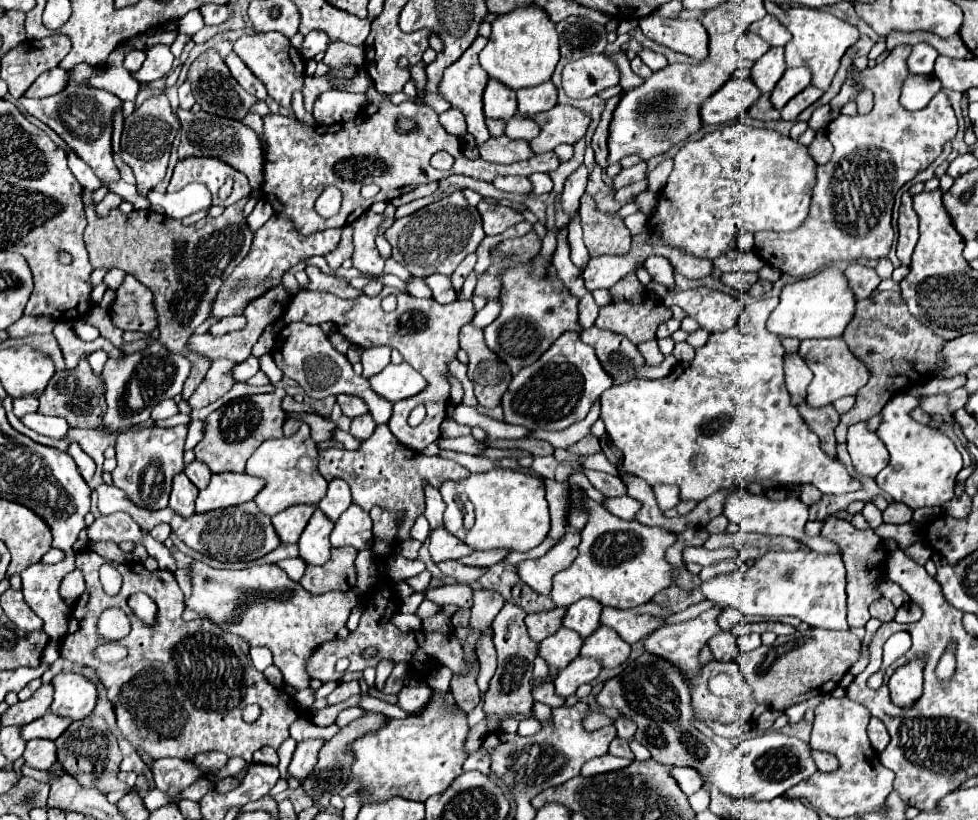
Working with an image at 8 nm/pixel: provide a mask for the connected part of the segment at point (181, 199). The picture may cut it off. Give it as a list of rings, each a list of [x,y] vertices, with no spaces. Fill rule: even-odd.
[[[189,183],[173,193],[151,190],[147,194],[147,199],[151,205],[161,205],[165,209],[165,215],[175,219],[183,219],[191,213],[211,207],[211,193],[201,183]]]

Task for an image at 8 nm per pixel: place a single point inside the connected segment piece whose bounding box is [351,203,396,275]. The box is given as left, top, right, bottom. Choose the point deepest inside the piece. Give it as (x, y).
(366, 258)

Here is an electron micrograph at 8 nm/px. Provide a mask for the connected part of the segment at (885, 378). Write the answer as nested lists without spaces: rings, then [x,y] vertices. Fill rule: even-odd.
[[[881,291],[873,293],[867,299],[857,301],[857,311],[853,321],[847,325],[843,339],[847,341],[849,349],[865,361],[865,365],[871,369],[869,383],[859,389],[855,395],[855,405],[851,411],[841,415],[841,423],[835,429],[837,443],[845,443],[847,429],[855,421],[867,421],[873,415],[877,415],[883,405],[889,401],[889,395],[907,393],[909,387],[921,385],[927,379],[935,375],[939,367],[945,367],[945,361],[941,357],[941,349],[947,343],[945,339],[937,337],[927,329],[927,325],[919,323],[909,311],[901,297],[901,293],[895,291]]]

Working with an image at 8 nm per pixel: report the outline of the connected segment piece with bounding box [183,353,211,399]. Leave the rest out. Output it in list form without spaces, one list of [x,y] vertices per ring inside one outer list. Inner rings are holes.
[[[189,353],[189,357],[195,357],[195,359],[191,361],[191,363],[193,363],[193,369],[191,369],[191,375],[187,377],[185,387],[183,387],[183,399],[189,399],[189,397],[191,397],[193,389],[203,381],[205,373],[207,373],[209,367],[211,367],[211,361],[207,361],[205,357],[199,357],[197,353]]]

